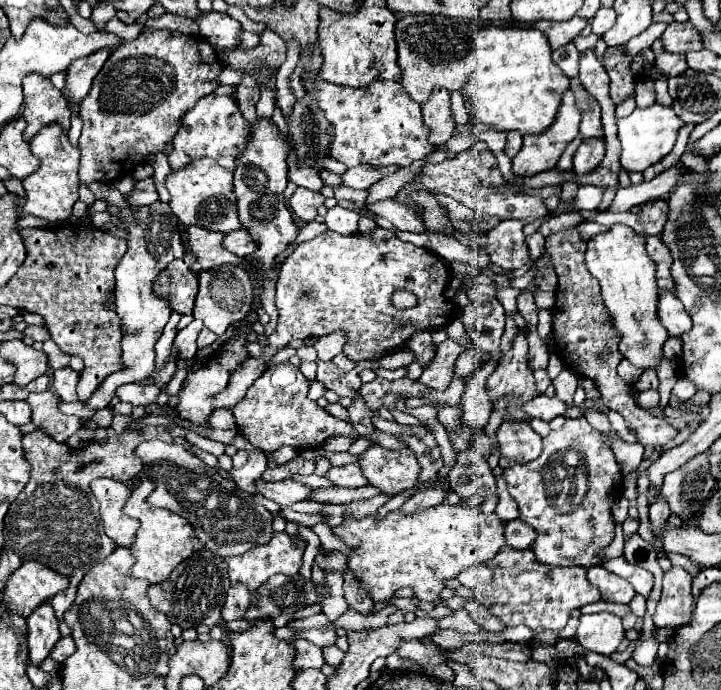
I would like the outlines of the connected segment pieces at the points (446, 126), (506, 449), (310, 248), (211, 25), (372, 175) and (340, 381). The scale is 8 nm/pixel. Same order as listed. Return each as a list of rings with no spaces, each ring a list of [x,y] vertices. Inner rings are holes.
[[[441,86],[433,88],[431,98],[423,104],[423,120],[431,128],[429,142],[433,146],[441,146],[453,136],[455,120],[453,120],[453,112],[451,112],[449,92],[445,88],[441,88]]]
[[[505,422],[497,430],[497,442],[501,446],[501,468],[531,462],[541,454],[541,436],[533,432],[527,422]]]
[[[375,228],[371,234],[357,232],[349,236],[327,230],[325,234],[303,242],[279,268],[279,324],[275,334],[267,338],[267,348],[263,348],[259,358],[247,358],[239,370],[231,372],[227,390],[213,398],[213,410],[233,408],[241,402],[249,386],[269,368],[269,360],[281,348],[287,348],[291,340],[303,340],[309,336],[321,338],[341,330],[347,336],[343,352],[349,360],[361,362],[405,348],[415,332],[447,326],[459,318],[461,312],[455,304],[449,306],[445,298],[449,278],[451,272],[447,260],[435,256],[427,248],[401,242],[385,228]],[[399,288],[411,290],[417,296],[419,306],[411,310],[397,310],[391,306],[391,294]]]
[[[211,12],[211,14],[201,14],[197,18],[197,24],[201,28],[201,36],[215,46],[217,50],[221,48],[237,48],[239,36],[241,36],[241,26],[237,20],[233,20],[227,14]]]
[[[355,166],[355,168],[349,168],[343,176],[343,182],[349,186],[349,188],[367,188],[367,184],[375,184],[379,182],[381,178],[385,178],[387,174],[393,174],[397,170],[397,166],[387,166],[387,168],[381,168],[381,170],[375,170],[375,168],[367,168],[367,166]]]
[[[317,362],[317,366],[319,366],[317,368],[317,380],[323,382],[327,390],[333,390],[335,394],[353,400],[361,388],[359,372],[363,368],[377,368],[377,362],[357,364],[357,368],[353,368],[353,372],[343,372],[333,362]]]

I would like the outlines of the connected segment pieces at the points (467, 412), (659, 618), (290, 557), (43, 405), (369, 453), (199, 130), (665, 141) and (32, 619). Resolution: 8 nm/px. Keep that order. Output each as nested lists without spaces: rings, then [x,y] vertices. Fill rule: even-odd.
[[[487,360],[487,364],[481,364],[471,380],[465,386],[463,398],[461,398],[461,406],[463,406],[463,420],[467,424],[473,426],[473,430],[481,430],[491,414],[491,404],[489,404],[489,396],[485,392],[485,380],[489,378],[491,370],[495,370],[495,362]]]
[[[671,568],[663,576],[663,594],[657,602],[653,622],[657,628],[681,628],[687,626],[693,618],[693,594],[691,594],[691,576],[683,568]]]
[[[275,534],[269,544],[255,546],[241,556],[229,556],[229,578],[241,582],[249,590],[257,590],[273,574],[293,576],[299,572],[303,562],[303,548],[295,548],[289,534]]]
[[[53,390],[29,394],[27,402],[33,410],[33,424],[45,428],[49,436],[57,442],[65,442],[71,434],[75,434],[83,426],[81,418],[67,416],[59,410],[59,398],[53,394]]]
[[[375,444],[359,456],[359,466],[371,486],[381,488],[389,496],[409,490],[419,474],[417,458],[409,448],[387,450]]]
[[[209,94],[197,102],[197,106],[183,118],[181,128],[173,140],[173,148],[185,152],[191,158],[215,158],[221,166],[225,166],[229,172],[235,170],[235,156],[243,152],[243,146],[247,144],[247,120],[243,118],[237,102],[229,96],[221,98],[215,94]]]
[[[653,104],[649,108],[635,108],[627,118],[621,118],[617,122],[619,126],[619,140],[623,146],[621,152],[621,164],[627,172],[643,172],[645,168],[661,162],[675,146],[677,140],[677,132],[685,126],[671,108],[661,106],[661,104]]]
[[[51,602],[41,604],[29,618],[27,618],[27,642],[29,642],[29,660],[35,666],[41,666],[45,658],[49,658],[55,642],[61,638],[59,622],[53,614]]]

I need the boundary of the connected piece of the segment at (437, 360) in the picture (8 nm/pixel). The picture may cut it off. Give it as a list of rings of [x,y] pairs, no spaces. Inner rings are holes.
[[[451,338],[447,342],[443,342],[441,346],[437,346],[437,354],[435,354],[431,366],[427,366],[423,370],[419,382],[425,382],[429,390],[445,390],[453,376],[453,364],[461,352],[463,350]]]

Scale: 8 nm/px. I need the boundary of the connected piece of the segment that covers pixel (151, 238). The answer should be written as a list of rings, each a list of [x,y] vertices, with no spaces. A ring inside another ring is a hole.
[[[155,202],[151,206],[129,206],[133,210],[133,222],[125,222],[117,218],[117,226],[127,232],[127,252],[121,258],[119,266],[115,268],[115,298],[117,298],[117,314],[123,320],[123,356],[121,362],[125,364],[123,370],[111,374],[105,378],[105,382],[99,386],[99,390],[87,400],[87,406],[99,410],[107,408],[111,398],[115,396],[115,390],[127,382],[141,382],[151,376],[155,368],[155,352],[153,346],[159,340],[163,326],[169,320],[171,308],[167,306],[167,298],[157,296],[153,290],[155,278],[169,266],[171,260],[183,258],[187,254],[187,248],[183,246],[181,232],[179,232],[179,220],[171,212],[169,204],[165,202]]]

